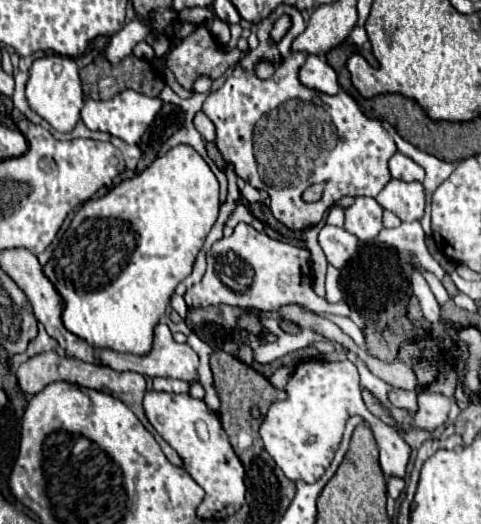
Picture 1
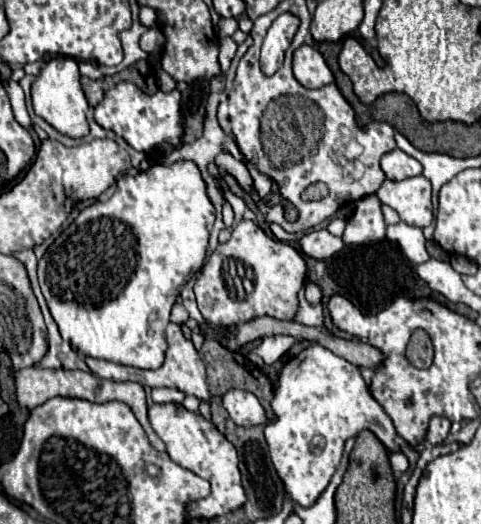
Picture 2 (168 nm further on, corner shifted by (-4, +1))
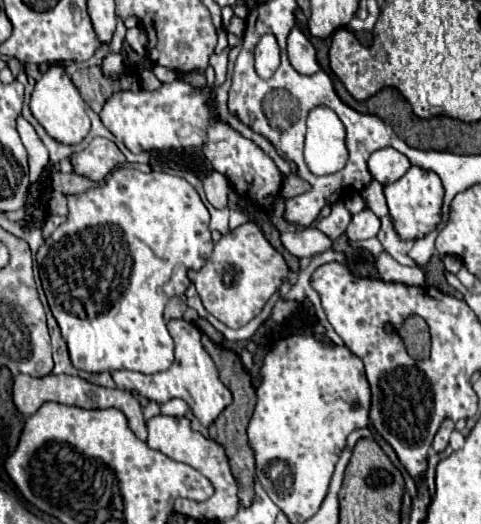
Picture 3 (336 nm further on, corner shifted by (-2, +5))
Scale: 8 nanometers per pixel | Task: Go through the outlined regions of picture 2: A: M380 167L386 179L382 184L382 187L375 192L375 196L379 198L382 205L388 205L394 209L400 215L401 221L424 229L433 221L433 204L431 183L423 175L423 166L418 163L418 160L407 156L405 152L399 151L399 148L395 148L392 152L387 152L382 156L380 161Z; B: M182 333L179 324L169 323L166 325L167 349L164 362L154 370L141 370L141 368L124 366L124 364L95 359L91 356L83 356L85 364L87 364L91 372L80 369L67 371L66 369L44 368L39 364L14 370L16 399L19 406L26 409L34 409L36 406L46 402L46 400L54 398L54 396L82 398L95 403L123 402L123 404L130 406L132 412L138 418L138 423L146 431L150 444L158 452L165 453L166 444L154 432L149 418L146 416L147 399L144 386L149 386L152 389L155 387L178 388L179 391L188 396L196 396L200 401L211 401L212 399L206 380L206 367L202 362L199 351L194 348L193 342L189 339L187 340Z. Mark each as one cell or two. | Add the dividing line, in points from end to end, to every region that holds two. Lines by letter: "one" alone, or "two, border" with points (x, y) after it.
A: two, border (422, 175), (414, 175), (399, 180), (387, 179)
B: two, border (91, 371), (108, 379), (137, 381), (143, 387)

